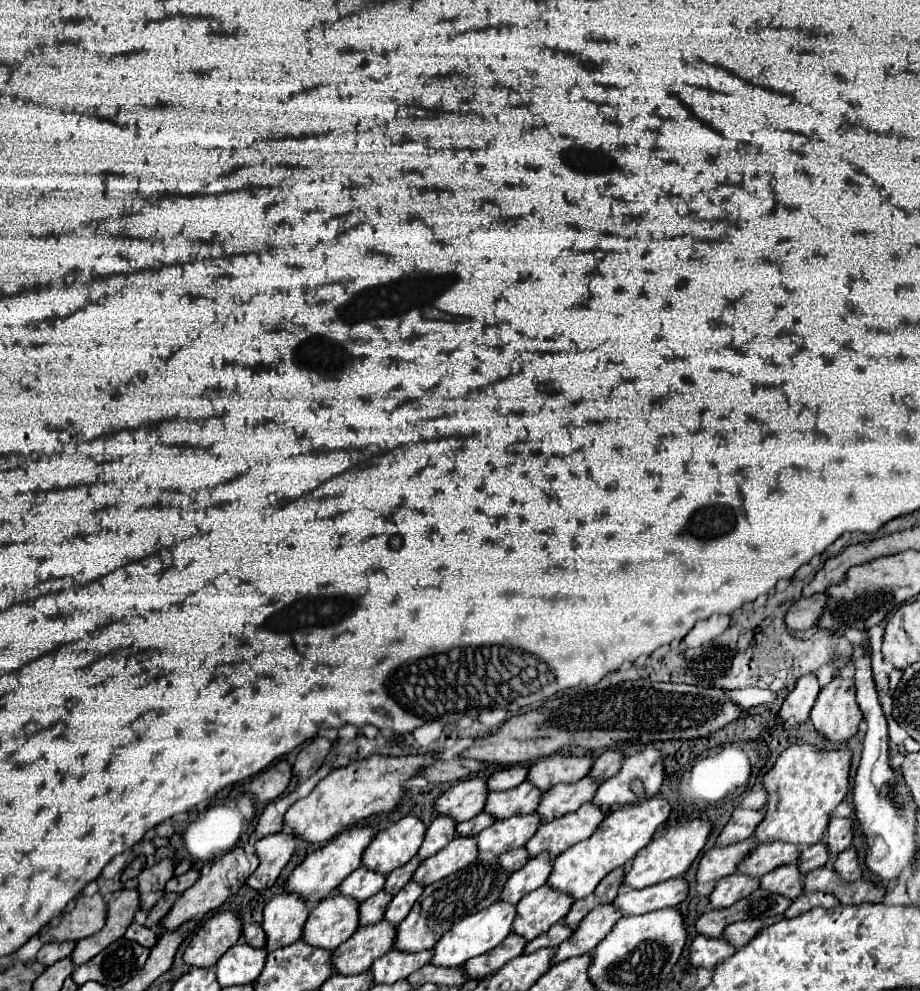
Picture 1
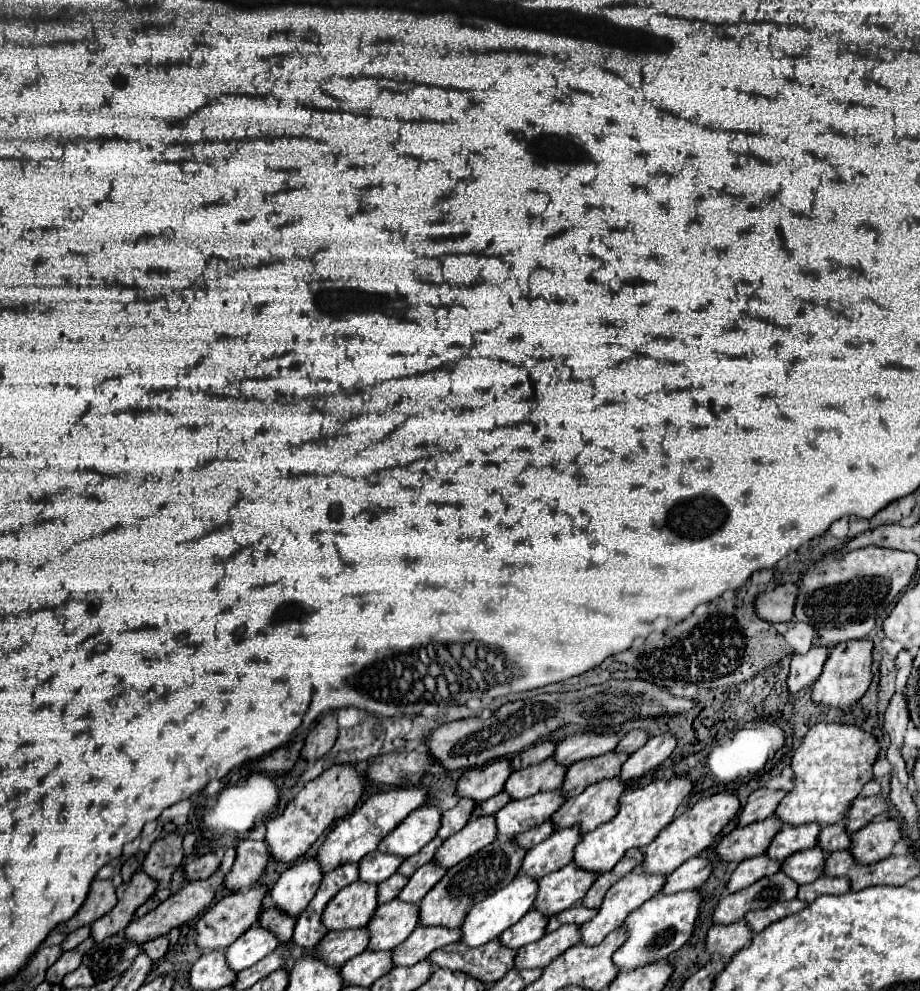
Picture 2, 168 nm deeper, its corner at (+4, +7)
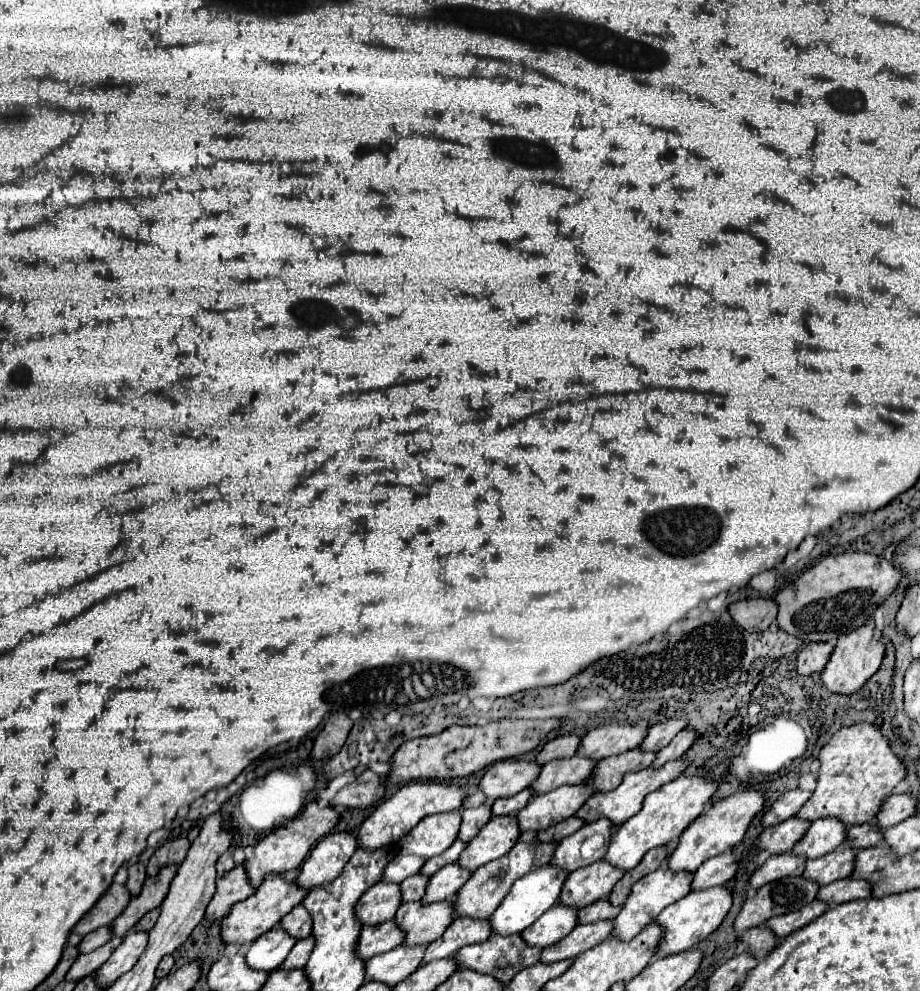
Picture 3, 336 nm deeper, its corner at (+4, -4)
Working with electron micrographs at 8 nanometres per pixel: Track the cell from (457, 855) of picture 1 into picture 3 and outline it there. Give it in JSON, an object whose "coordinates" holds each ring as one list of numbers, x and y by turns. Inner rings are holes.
{"coordinates":[[512,815,492,817,480,833,468,841,466,849,460,853,458,865,466,871,476,871,480,865,506,855,518,841,518,823]]}

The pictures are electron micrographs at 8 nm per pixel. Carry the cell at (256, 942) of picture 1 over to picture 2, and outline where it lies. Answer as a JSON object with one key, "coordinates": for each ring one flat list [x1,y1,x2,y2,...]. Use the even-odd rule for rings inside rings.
{"coordinates":[[270,906,270,910,262,912,260,926,274,932,280,938,280,942,288,942,294,932,294,920,290,920,290,916,282,916,282,912,278,912,278,908,274,908,274,906]]}

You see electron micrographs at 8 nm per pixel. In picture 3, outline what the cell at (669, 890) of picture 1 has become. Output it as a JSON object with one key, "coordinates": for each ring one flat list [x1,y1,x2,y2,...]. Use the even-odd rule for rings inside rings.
{"coordinates":[[726,851,718,857,712,857,708,861,704,861,700,865,700,869,696,869,692,873,692,891,702,891,702,889,710,889,716,885,724,885,728,879,734,877,738,865,736,865,736,857,732,851]]}

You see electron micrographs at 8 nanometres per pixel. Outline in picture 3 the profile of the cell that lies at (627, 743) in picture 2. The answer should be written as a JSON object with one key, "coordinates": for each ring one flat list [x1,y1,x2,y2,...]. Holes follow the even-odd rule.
{"coordinates":[[670,719,666,723,658,723,652,725,648,729,648,735,644,737,644,741,640,743,640,751,652,751,658,753,662,747,666,747,682,729,686,727,686,721,680,719]]}

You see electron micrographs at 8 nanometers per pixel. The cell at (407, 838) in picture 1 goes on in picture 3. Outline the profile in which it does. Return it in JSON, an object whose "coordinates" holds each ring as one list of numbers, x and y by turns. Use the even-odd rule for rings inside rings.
{"coordinates":[[460,811,438,813,422,819,406,837,402,837,398,843,398,855,418,855,422,859,430,859,444,853,456,841,460,821]]}

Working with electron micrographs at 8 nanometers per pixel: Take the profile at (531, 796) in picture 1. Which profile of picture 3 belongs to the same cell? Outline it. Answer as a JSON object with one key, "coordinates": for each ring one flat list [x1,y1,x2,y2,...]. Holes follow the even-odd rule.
{"coordinates":[[578,755,570,759,558,759,554,763,542,765,540,775,530,785,534,795,542,795,554,791,562,785,580,785,592,771,596,761,592,759,578,759]]}

